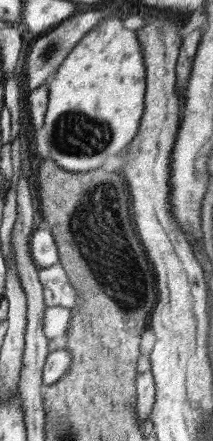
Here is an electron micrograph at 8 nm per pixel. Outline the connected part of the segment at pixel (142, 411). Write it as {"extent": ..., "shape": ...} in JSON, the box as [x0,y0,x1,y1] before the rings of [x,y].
{"extent":[135,353,155,424],"shape":[[[139,353],[139,359],[135,363],[135,409],[138,417],[137,423],[142,424],[147,415],[150,415],[153,401],[155,401],[155,386],[151,374],[149,357],[145,358]]]}

